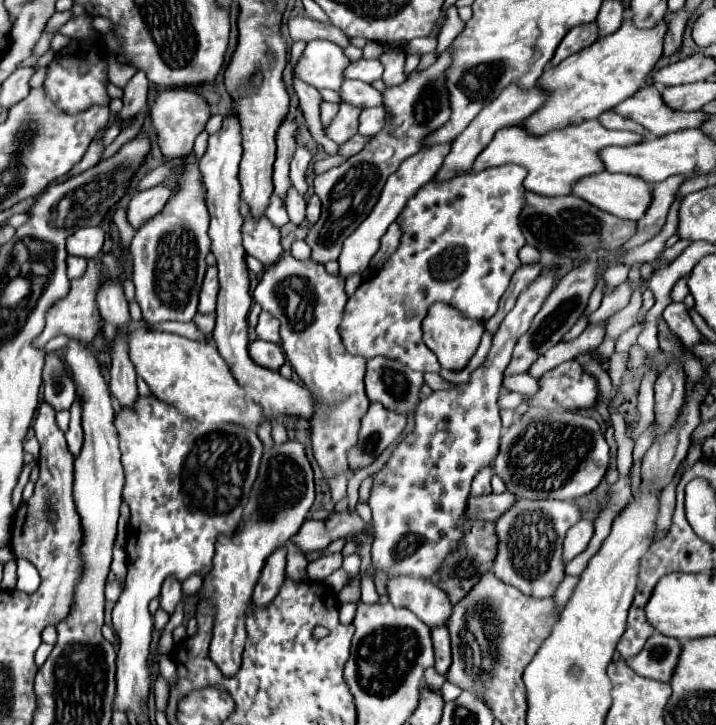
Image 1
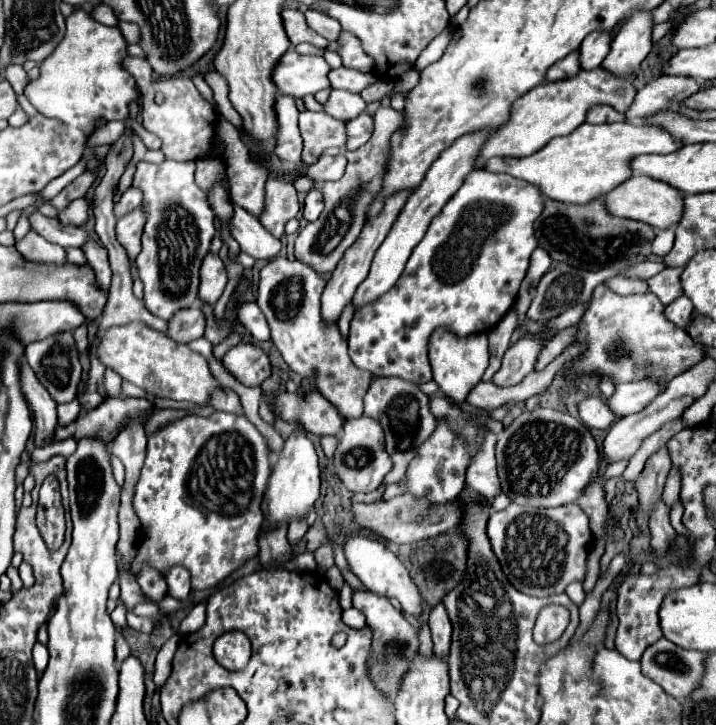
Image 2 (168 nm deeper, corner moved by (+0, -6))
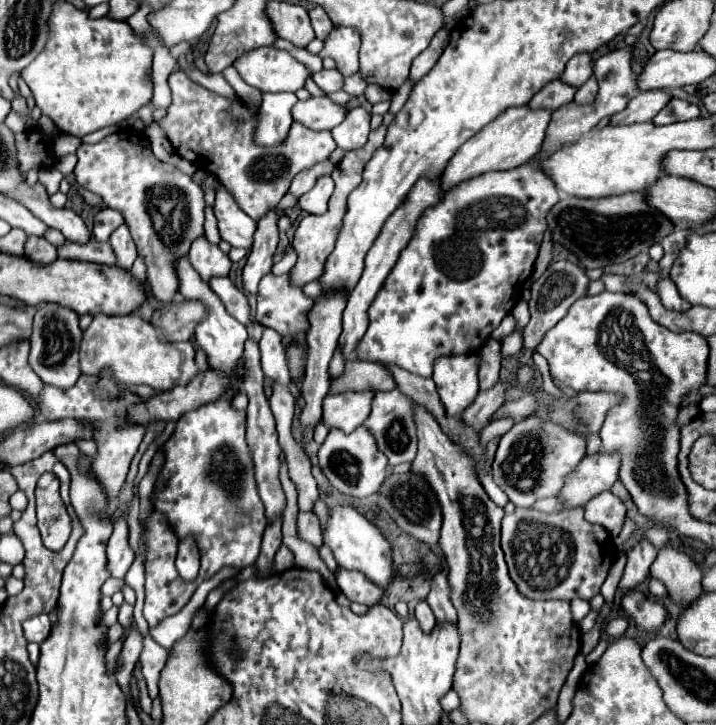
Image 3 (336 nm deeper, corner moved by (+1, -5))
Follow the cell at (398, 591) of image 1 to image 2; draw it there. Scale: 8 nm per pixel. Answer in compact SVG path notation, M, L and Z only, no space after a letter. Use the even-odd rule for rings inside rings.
M346 535L344 541L344 555L346 561L350 565L350 571L362 581L362 585L378 595L384 595L388 599L398 599L402 609L410 615L422 615L424 611L424 603L420 597L418 587L414 585L414 581L410 579L404 563L396 557L396 553L392 553L382 541L370 539L366 535Z

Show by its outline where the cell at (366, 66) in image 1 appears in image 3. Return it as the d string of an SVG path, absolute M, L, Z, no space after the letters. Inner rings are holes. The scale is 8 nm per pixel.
M333 68L333 70L321 70L321 72L315 72L313 74L313 80L315 80L315 84L321 88L321 90L325 90L327 94L331 94L331 92L337 92L337 90L341 90L343 88L343 74L337 70L337 68Z

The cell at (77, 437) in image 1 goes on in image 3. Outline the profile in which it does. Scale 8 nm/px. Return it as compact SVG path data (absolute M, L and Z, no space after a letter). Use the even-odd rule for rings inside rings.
M65 240L63 248L59 248L59 256L73 258L73 260L89 260L89 262L97 262L97 264L105 264L105 266L117 266L115 252L109 242L91 240L85 245L79 245Z

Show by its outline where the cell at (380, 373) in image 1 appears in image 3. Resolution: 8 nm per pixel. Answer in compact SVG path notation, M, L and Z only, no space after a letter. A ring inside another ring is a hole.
M397 388L389 390L389 392L375 392L373 404L371 404L371 414L363 424L369 426L371 434L377 438L377 446L387 456L391 468L397 464L415 460L415 456L417 456L417 424L415 424L413 400L407 394L403 394Z

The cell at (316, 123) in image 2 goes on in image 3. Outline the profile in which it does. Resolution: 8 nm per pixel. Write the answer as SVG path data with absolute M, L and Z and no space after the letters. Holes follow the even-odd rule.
M177 70L169 76L169 88L173 94L173 104L167 108L167 114L157 122L167 140L171 142L171 146L175 148L175 152L189 160L191 164L195 164L199 170L205 170L209 174L213 174L235 198L235 202L239 204L239 208L249 214L253 220L259 220L263 214L269 212L269 208L277 206L277 202L287 194L291 180L301 172L311 168L315 162L323 162L329 158L329 154L337 148L337 144L333 142L331 130L311 130L307 126L303 126L301 122L293 122L291 130L289 130L289 138L285 140L285 146L257 146L253 144L253 118L257 116L257 112L249 110L243 102L239 100L227 100L215 92L209 92L207 88L195 84L193 80L189 80L189 76L183 70Z

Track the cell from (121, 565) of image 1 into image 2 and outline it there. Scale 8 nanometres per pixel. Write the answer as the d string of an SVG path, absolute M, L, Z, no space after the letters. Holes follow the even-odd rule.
M118 601L118 607L112 611L112 621L114 621L114 625L120 627L120 629L126 629L126 627L128 627L128 625L126 625L126 607L124 607L122 601Z

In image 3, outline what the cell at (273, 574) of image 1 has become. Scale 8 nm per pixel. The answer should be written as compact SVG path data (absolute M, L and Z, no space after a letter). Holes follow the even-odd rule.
M247 340L245 344L245 382L241 384L243 392L249 396L249 406L247 406L247 444L251 448L251 456L255 462L255 480L257 480L257 488L259 488L259 498L265 504L265 516L267 522L273 522L277 516L283 514L285 510L285 494L281 490L281 482L279 482L279 454L281 448L277 444L277 430L275 430L275 418L269 410L269 402L263 394L263 372L259 366L259 346L253 340Z

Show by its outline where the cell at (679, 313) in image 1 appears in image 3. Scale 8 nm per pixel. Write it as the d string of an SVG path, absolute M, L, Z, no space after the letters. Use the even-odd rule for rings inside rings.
M667 278L667 280L661 280L661 286L659 286L659 298L661 298L661 304L667 308L667 310L689 310L691 304L685 302L681 296L679 296L679 290L677 286Z

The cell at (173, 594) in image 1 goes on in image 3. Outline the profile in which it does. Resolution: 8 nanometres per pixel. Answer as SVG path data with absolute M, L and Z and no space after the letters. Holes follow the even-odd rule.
M185 538L185 542L179 542L179 552L177 552L177 560L175 560L177 572L185 582L193 582L197 578L197 570L199 570L199 554L197 554L197 546L191 538Z

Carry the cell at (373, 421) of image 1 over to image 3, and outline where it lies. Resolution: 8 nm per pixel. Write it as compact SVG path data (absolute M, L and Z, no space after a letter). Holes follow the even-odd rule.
M365 426L355 428L351 434L333 428L319 448L319 466L333 488L355 498L375 494L381 488L381 482L387 478L387 458L381 454L373 434Z

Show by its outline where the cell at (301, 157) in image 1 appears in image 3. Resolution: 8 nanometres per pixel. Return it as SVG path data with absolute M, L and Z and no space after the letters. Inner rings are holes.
M293 92L263 94L263 104L259 108L259 118L253 134L257 146L281 146L291 128L291 108L297 96Z

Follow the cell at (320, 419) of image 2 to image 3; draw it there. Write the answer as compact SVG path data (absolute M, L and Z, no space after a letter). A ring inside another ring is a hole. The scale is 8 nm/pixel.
M373 390L329 394L323 400L323 424L327 428L353 432L369 416L371 400L373 400Z

